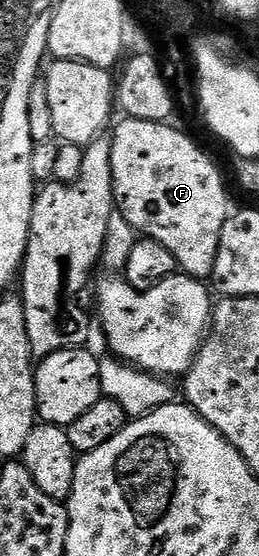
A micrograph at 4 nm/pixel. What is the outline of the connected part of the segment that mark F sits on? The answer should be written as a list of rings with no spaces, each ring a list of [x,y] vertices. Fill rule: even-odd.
[[[130,118],[120,119],[120,124],[114,125],[115,132],[111,136],[111,149],[113,150],[113,190],[115,191],[115,207],[125,218],[125,222],[129,222],[129,226],[135,228],[136,233],[140,237],[156,240],[161,242],[161,246],[165,246],[165,250],[169,250],[169,254],[173,254],[173,258],[177,258],[180,269],[188,276],[196,278],[210,277],[213,270],[213,262],[217,258],[217,246],[221,242],[221,230],[225,226],[229,215],[229,207],[227,208],[227,188],[223,185],[223,176],[215,169],[215,164],[186,136],[183,132],[178,132],[175,128],[170,128],[170,123],[164,122],[145,122],[144,120],[132,120]]]

